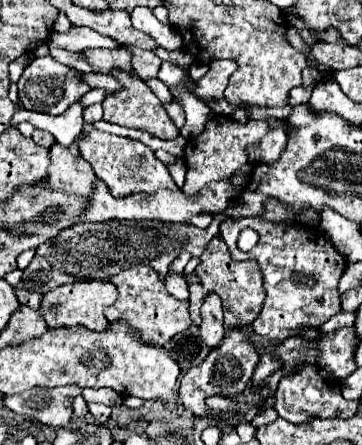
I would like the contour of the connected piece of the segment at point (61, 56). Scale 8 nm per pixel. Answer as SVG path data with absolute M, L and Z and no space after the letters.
M53 47L53 49L51 49L51 57L53 57L55 61L67 65L67 67L73 67L73 69L81 71L81 73L93 73L93 67L89 65L89 61L83 59L81 53L69 53L69 51L55 49L55 47Z

